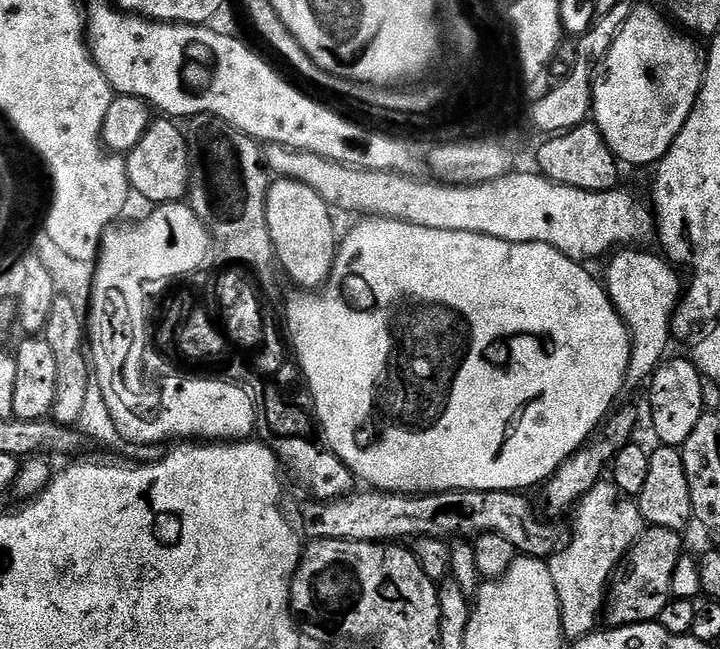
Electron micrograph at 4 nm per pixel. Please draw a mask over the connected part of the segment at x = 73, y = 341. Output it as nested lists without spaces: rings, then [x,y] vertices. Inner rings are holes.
[[[58,298],[53,306],[44,331],[42,333],[43,339],[48,341],[50,350],[54,354],[54,362],[56,363],[56,389],[54,390],[54,402],[52,403],[52,410],[50,413],[51,419],[55,420],[57,424],[65,426],[76,426],[81,422],[80,419],[84,416],[84,407],[88,404],[88,384],[90,388],[90,360],[86,355],[86,344],[84,348],[84,330],[80,326],[80,316],[76,313],[74,305],[68,301],[68,298]]]

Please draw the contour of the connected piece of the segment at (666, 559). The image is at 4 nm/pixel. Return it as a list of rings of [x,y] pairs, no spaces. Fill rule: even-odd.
[[[648,526],[640,533],[609,583],[602,609],[602,620],[607,627],[625,628],[631,624],[659,621],[672,595],[671,579],[682,555],[680,539],[681,533],[665,528]]]

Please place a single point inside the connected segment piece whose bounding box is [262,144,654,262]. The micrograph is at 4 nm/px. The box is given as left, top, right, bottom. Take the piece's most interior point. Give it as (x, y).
(521, 207)

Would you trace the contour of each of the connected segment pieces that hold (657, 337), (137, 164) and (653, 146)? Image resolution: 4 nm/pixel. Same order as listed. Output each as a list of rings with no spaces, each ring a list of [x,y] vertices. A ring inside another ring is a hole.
[[[632,250],[617,251],[607,261],[606,291],[617,314],[628,326],[632,349],[626,380],[632,385],[639,380],[647,381],[665,359],[664,351],[667,350],[668,340],[672,336],[672,315],[676,312],[676,305],[682,295],[682,280],[676,277],[676,270],[667,259],[659,255],[656,257],[652,252],[628,251]]]
[[[156,119],[149,123],[138,146],[127,153],[128,182],[131,191],[149,200],[152,206],[168,206],[185,199],[188,190],[188,149],[184,146],[184,132],[176,129],[171,119]]]
[[[636,6],[626,18],[614,42],[608,47],[608,53],[602,61],[604,72],[597,71],[592,82],[590,116],[617,161],[624,164],[626,162],[655,165],[668,153],[669,146],[682,130],[688,115],[694,110],[700,84],[704,80],[704,64],[701,49],[699,52],[687,38],[689,39],[683,31],[673,27],[655,7]]]

